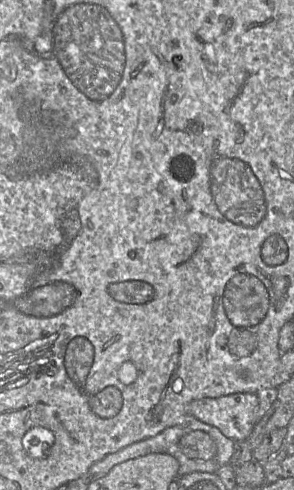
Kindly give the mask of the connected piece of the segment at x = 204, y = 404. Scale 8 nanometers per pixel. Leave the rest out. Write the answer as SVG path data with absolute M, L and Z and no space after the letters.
M234 393L219 398L202 398L188 404L186 413L218 428L235 442L244 441L256 425L258 397Z

